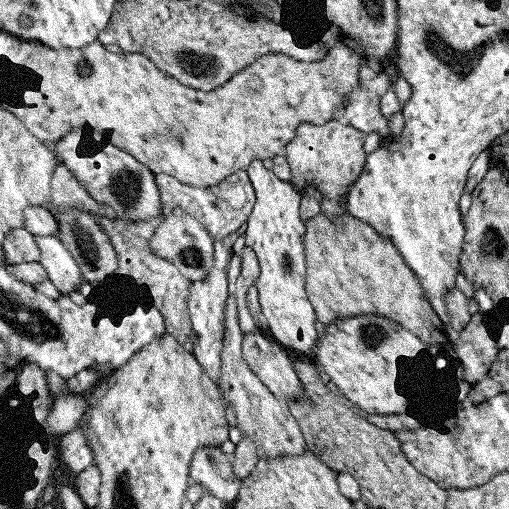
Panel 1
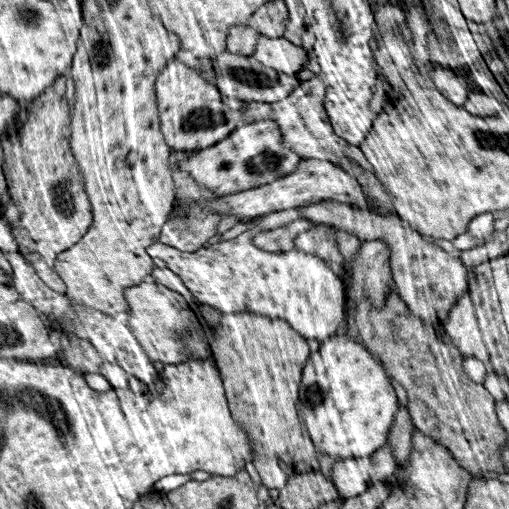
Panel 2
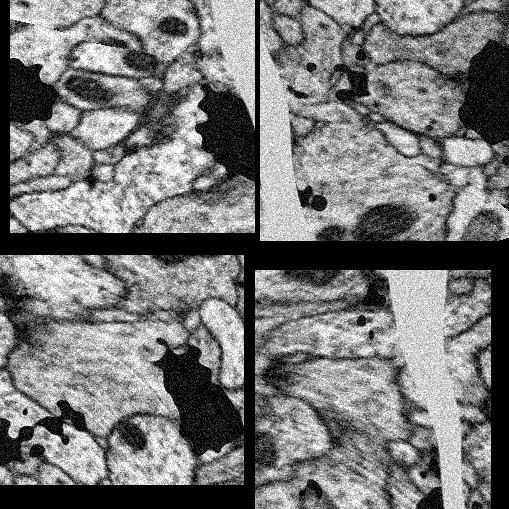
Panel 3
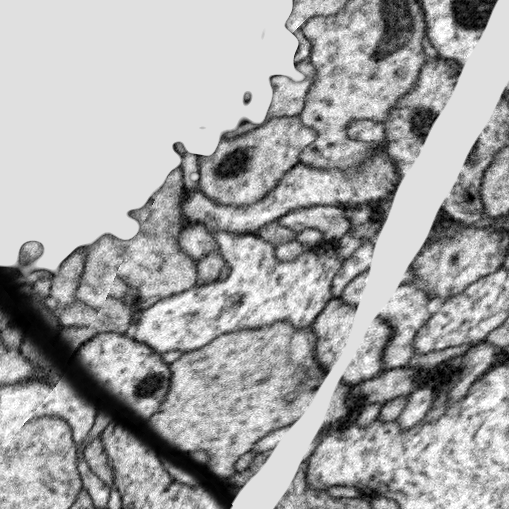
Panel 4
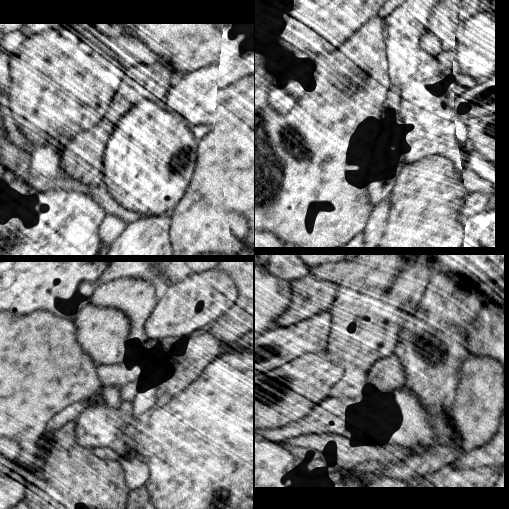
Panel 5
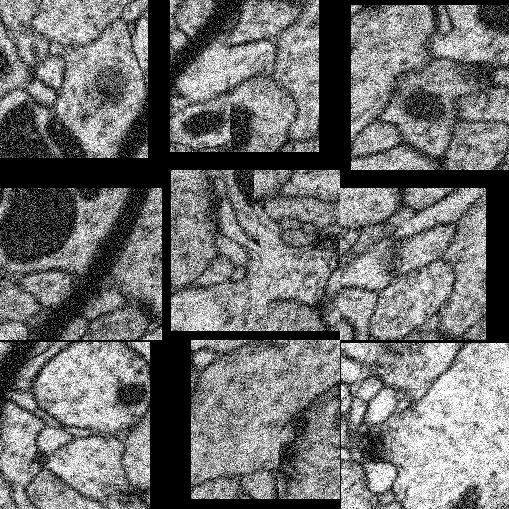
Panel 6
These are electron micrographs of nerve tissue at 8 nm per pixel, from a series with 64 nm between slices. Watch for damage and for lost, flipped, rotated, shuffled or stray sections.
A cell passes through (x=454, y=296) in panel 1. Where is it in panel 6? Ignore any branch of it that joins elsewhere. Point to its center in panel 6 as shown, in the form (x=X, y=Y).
(x=263, y=408)

